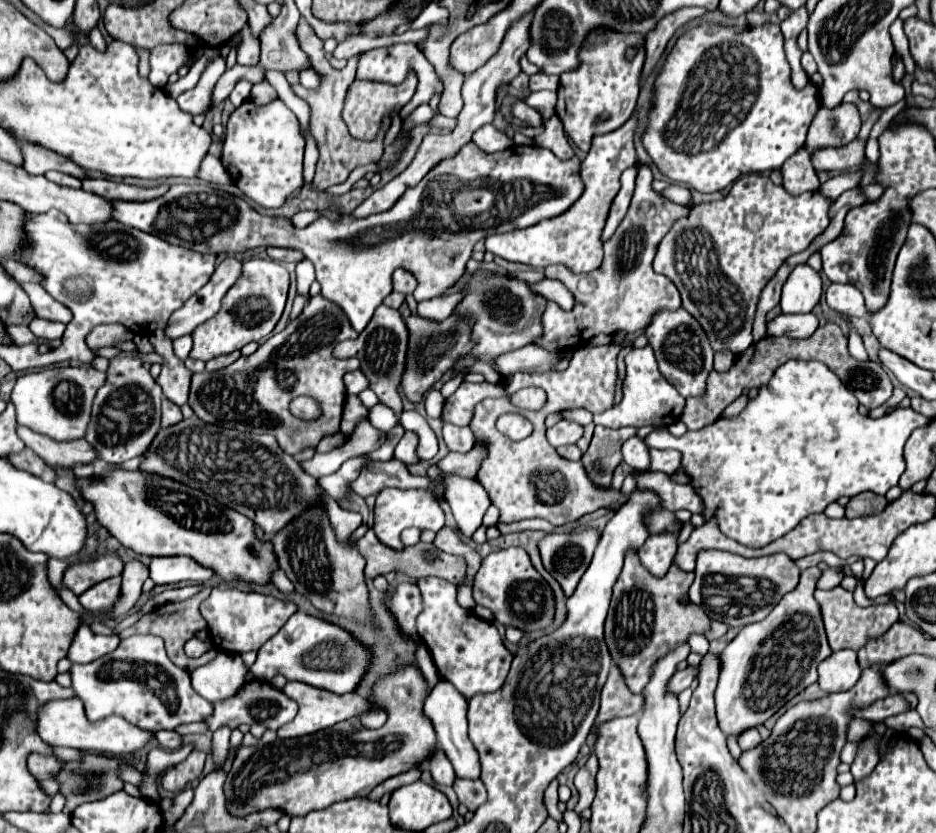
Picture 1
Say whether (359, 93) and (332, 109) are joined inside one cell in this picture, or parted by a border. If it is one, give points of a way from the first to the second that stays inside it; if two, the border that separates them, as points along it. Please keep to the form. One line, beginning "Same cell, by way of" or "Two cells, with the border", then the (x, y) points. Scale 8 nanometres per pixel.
Two cells, with the border (355, 78), (345, 96), (342, 119), (346, 122), (350, 135), (356, 139), (361, 139)

